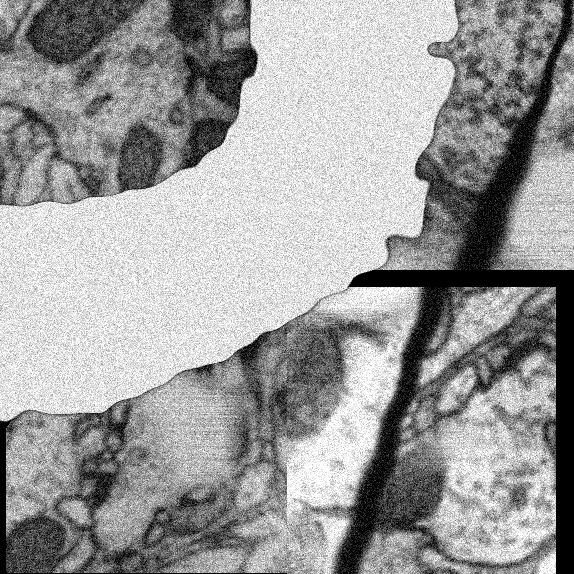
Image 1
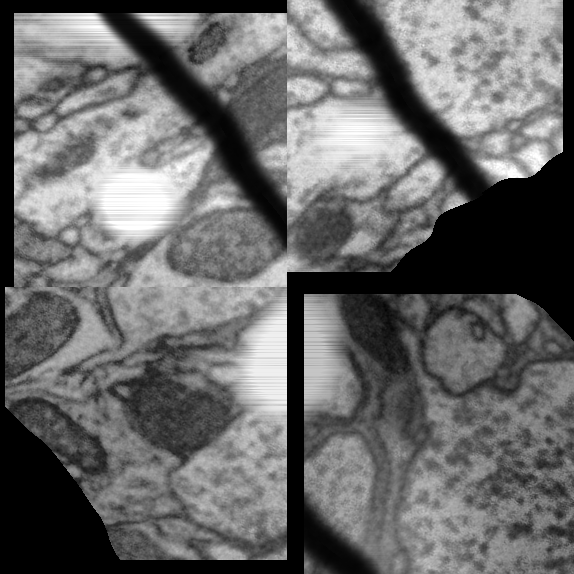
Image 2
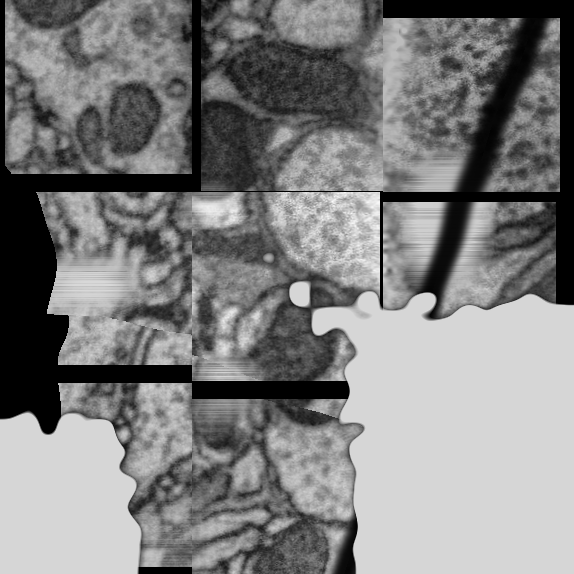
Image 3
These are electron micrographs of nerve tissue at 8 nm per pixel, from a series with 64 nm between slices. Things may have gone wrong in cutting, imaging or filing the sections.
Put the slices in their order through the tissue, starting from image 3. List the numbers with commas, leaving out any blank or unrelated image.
3, 1, 2

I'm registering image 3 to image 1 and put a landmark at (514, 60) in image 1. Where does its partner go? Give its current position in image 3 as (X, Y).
(486, 51)

